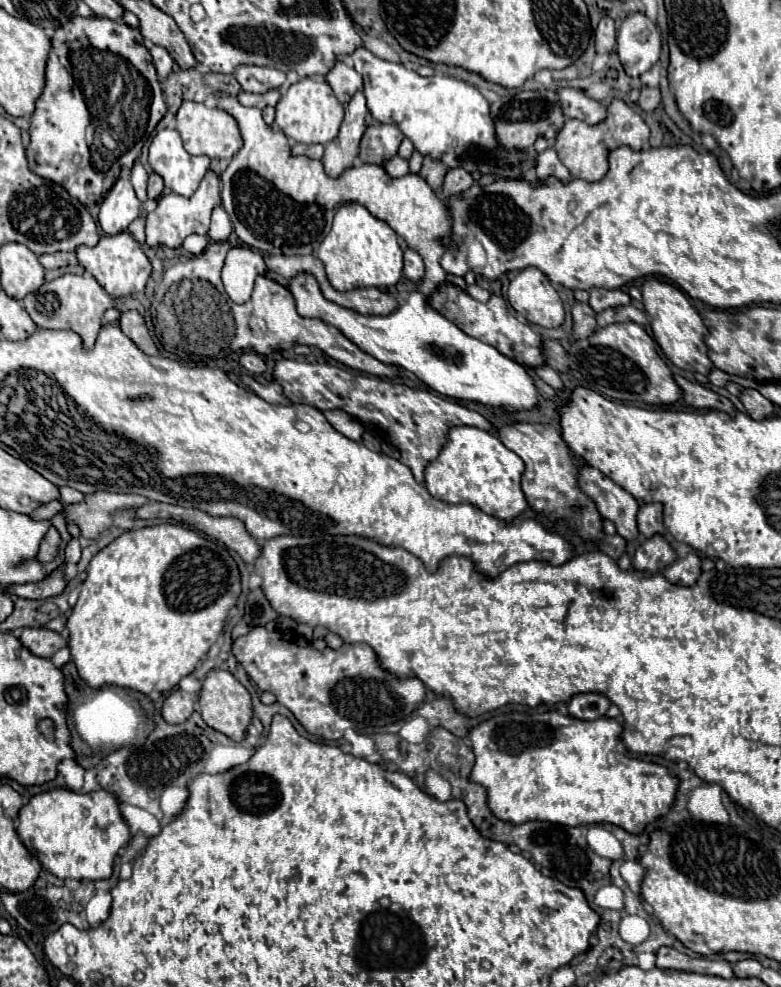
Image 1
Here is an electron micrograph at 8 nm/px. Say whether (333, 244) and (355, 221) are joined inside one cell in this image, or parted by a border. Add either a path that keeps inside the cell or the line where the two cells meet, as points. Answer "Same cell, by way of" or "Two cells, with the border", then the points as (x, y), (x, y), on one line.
Same cell, by way of (338, 246)

